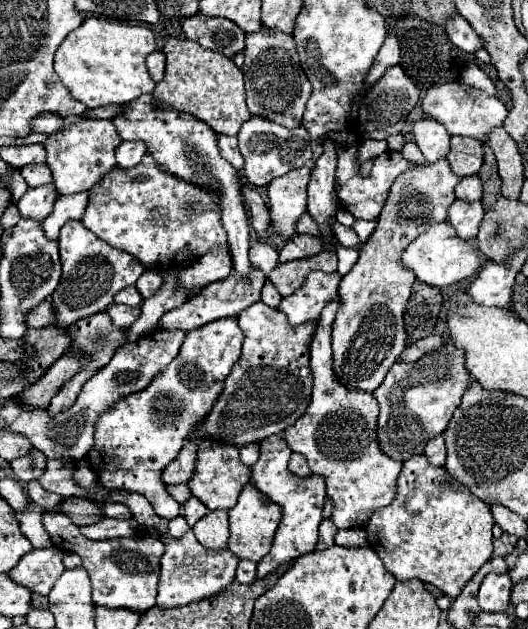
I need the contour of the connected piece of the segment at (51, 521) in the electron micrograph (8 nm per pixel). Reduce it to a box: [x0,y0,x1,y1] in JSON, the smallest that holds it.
[42,513,164,613]

